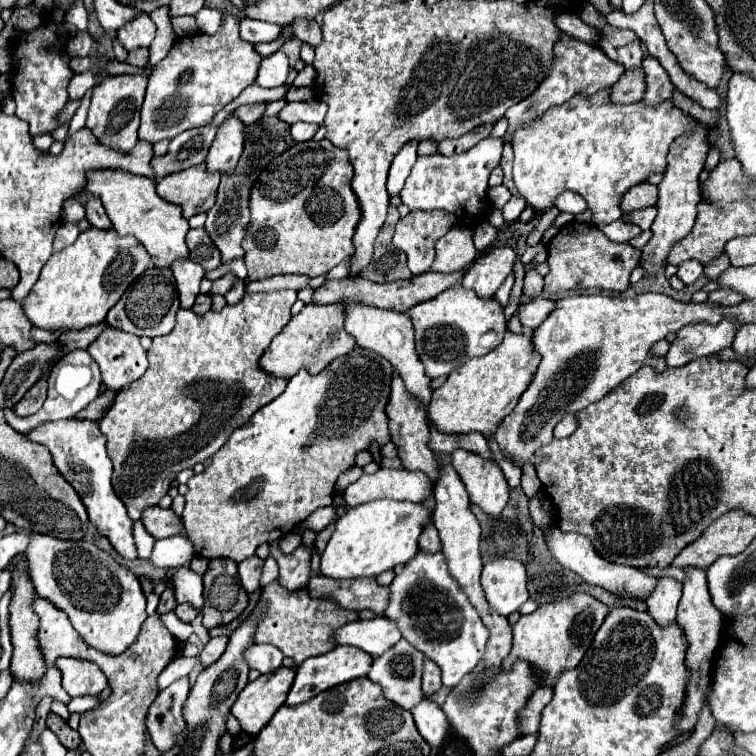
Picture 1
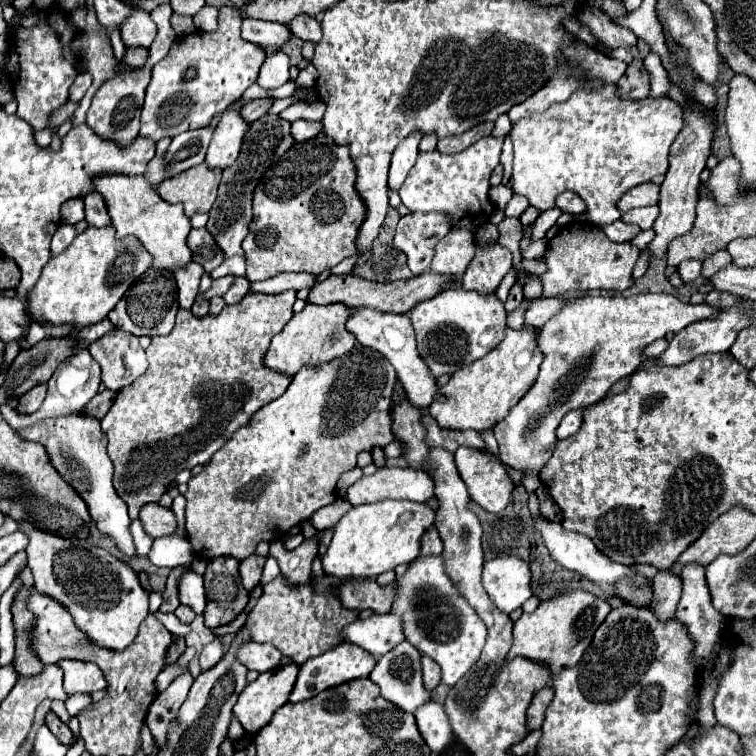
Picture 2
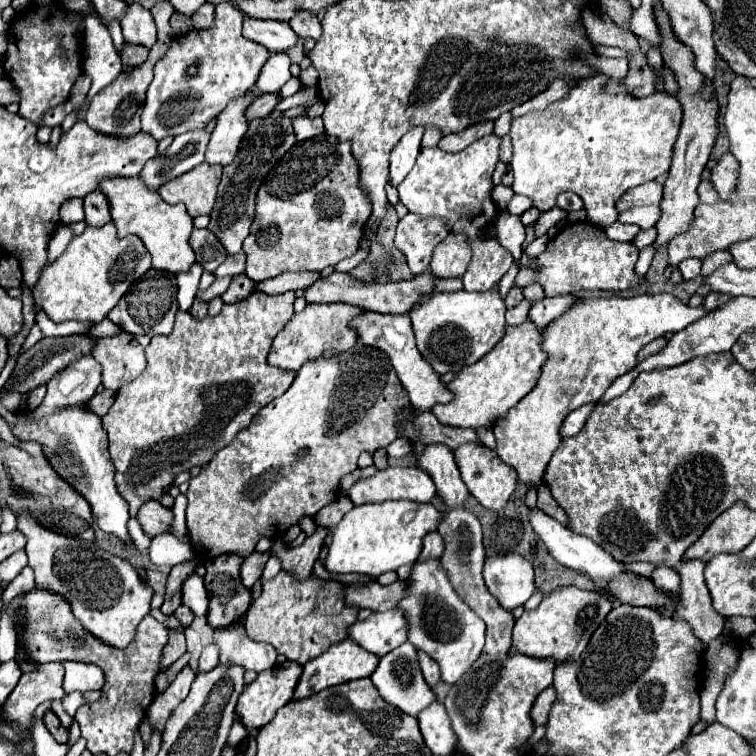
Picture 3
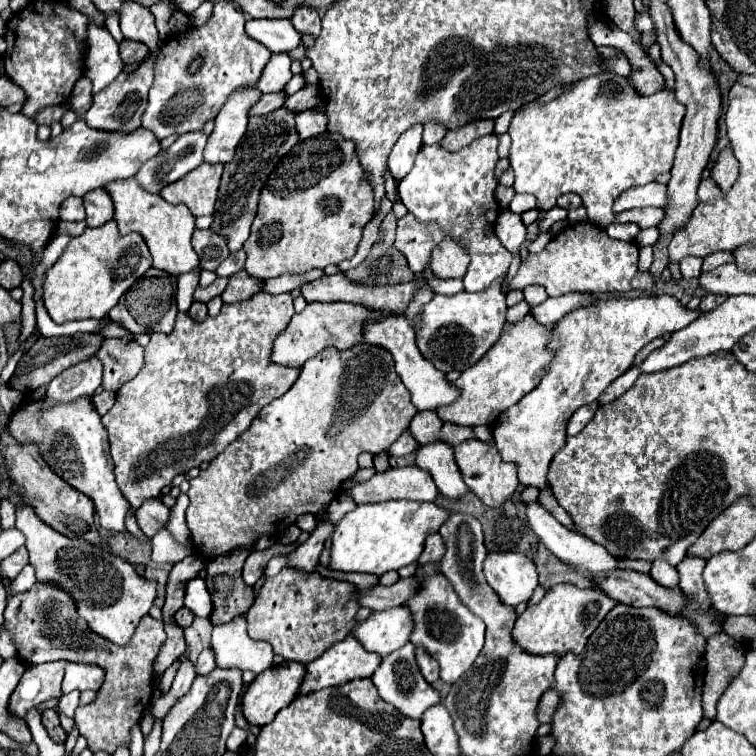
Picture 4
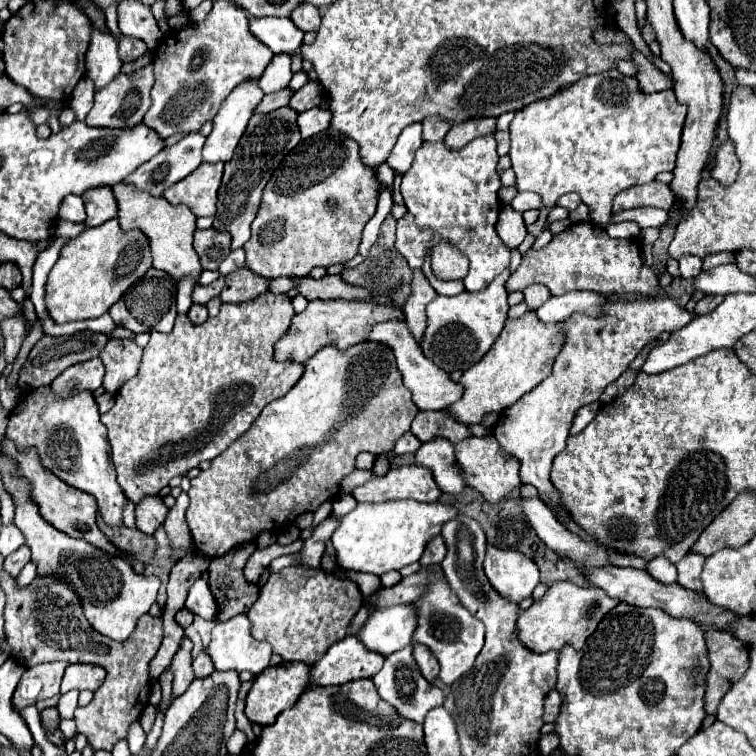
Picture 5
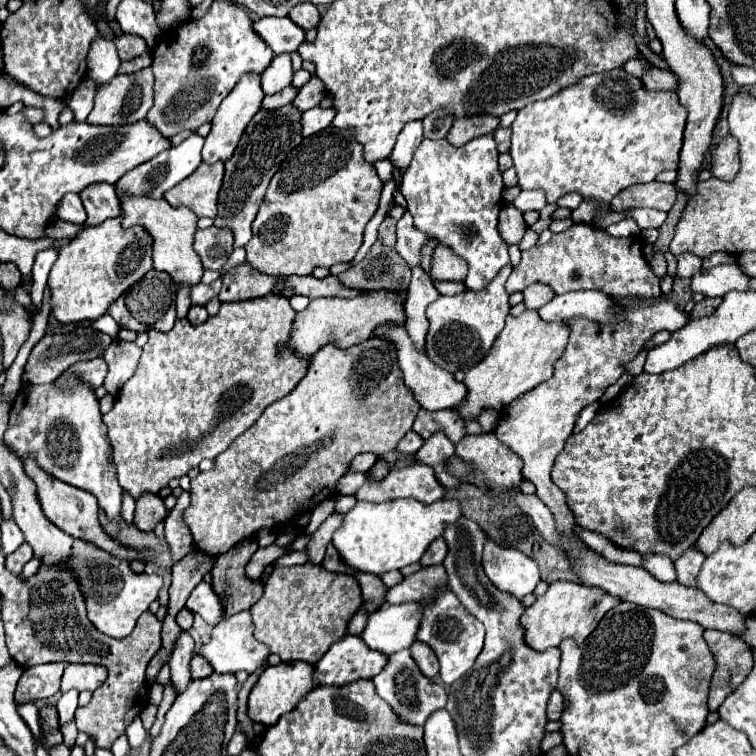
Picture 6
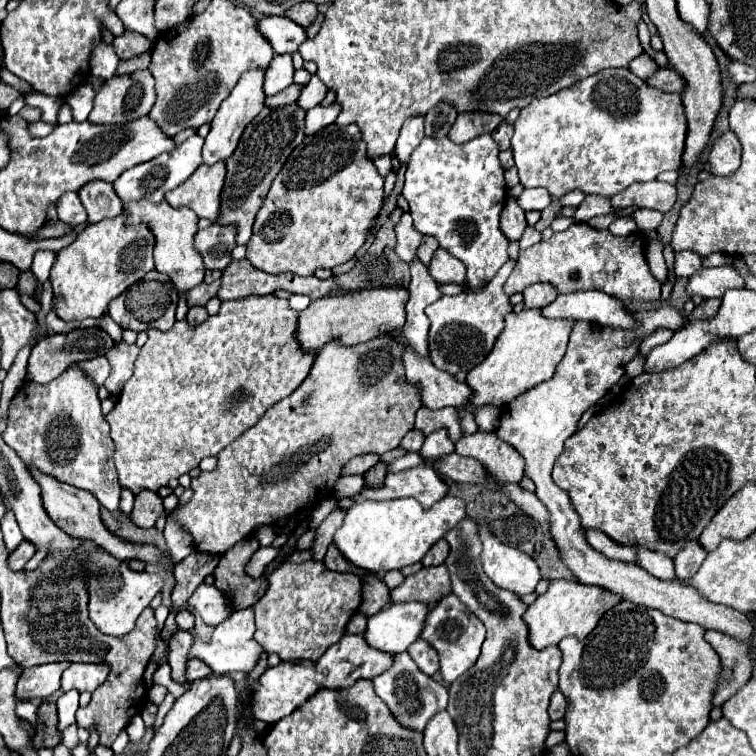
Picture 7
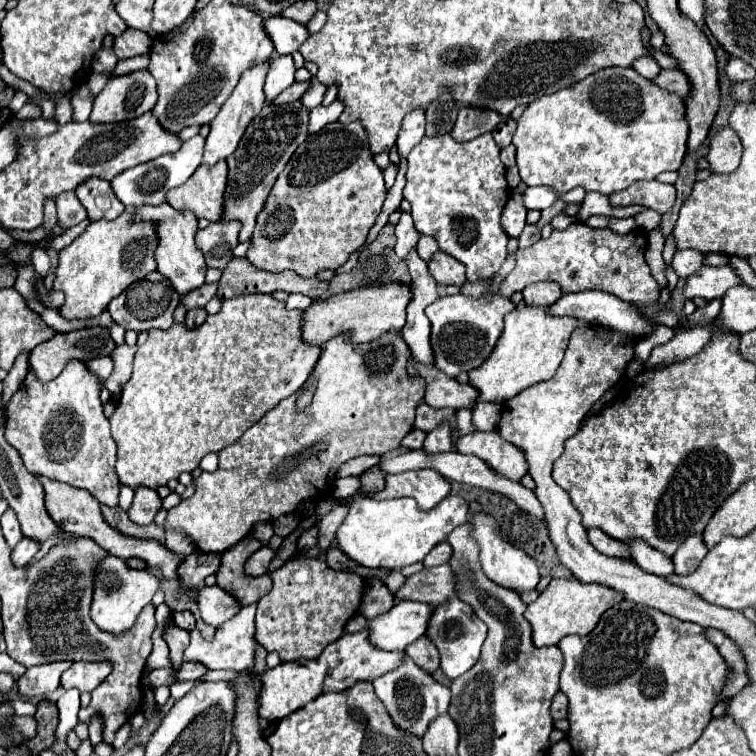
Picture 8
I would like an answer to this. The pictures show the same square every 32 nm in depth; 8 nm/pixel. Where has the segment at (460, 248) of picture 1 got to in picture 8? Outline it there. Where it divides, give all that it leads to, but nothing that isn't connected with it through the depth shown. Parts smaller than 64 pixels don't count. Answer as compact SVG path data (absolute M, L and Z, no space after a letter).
M434 252L432 254L432 258L428 262L428 270L434 276L434 280L442 286L450 286L450 284L462 286L466 282L464 266L444 252Z

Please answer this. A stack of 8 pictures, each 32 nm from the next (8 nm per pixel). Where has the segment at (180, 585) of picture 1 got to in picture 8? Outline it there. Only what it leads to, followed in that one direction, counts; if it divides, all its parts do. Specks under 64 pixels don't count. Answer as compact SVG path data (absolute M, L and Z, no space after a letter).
M204 586L196 596L196 604L200 608L200 616L206 624L222 626L224 622L232 620L240 612L240 602L224 592L218 586Z

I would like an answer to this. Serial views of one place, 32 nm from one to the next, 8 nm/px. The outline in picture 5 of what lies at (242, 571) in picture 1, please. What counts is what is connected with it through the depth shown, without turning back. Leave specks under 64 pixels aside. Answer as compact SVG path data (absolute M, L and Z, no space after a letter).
M298 538L296 542L288 544L288 546L280 546L280 544L272 544L268 548L262 548L262 550L256 550L250 560L246 562L246 568L244 568L244 576L250 580L250 582L258 582L260 574L264 572L264 568L278 556L284 556L284 554L294 554L296 550L300 550L304 546L304 540Z

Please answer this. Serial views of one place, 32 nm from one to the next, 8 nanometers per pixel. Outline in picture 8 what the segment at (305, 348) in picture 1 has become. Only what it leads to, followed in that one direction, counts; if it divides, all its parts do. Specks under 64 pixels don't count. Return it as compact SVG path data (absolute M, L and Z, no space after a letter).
M398 282L340 292L304 310L302 336L306 342L314 342L314 344L324 344L326 340L342 332L348 332L352 342L376 340L388 330L402 330L402 326L406 324L406 308L410 300L412 300L412 288L408 284L398 284Z

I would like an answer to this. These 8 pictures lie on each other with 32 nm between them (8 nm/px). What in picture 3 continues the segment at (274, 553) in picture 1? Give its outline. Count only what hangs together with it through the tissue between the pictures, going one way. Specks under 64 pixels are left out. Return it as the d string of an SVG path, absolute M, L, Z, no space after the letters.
M318 526L316 532L312 536L308 536L302 546L296 546L292 550L282 548L282 542L274 540L272 552L274 552L274 556L282 558L284 570L292 572L296 578L308 578L312 574L314 562L318 560L318 554L322 550L322 544L324 544L324 538L328 536L328 532L330 532L330 528Z

